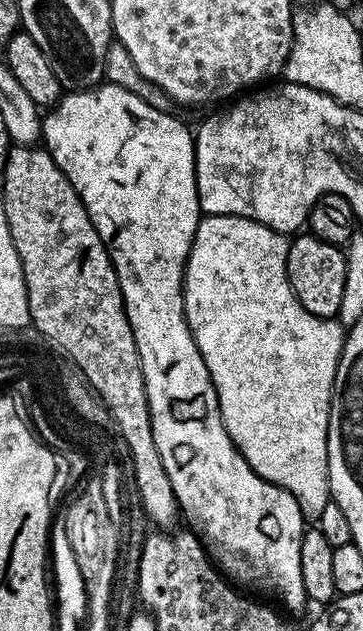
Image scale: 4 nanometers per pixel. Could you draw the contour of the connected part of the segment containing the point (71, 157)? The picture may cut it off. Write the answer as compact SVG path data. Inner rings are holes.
M100 83L93 89L77 89L64 92L57 104L50 106L49 112L43 117L42 144L51 158L65 171L69 183L77 191L81 203L89 211L93 219L93 227L97 235L107 245L107 254L115 268L117 283L121 287L123 296L123 306L129 319L129 327L133 331L133 343L137 343L137 355L141 363L141 371L145 379L145 391L147 392L147 402L149 403L149 415L153 423L153 443L157 443L157 451L161 455L161 463L165 463L165 475L169 475L169 483L173 483L175 498L179 501L179 507L184 518L188 517L195 526L193 532L204 546L210 550L209 556L216 566L221 567L224 577L232 582L244 585L242 588L260 589L263 593L275 593L275 597L280 601L278 604L284 610L299 609L302 605L308 604L307 592L303 590L301 583L301 538L305 528L305 518L299 509L297 499L289 491L261 479L249 467L249 463L239 453L238 447L229 439L225 431L225 423L221 419L219 410L219 400L217 391L213 387L213 379L209 375L209 367L205 367L205 359L197 347L197 343L191 334L191 328L185 315L183 306L183 272L187 270L187 260L189 251L193 247L195 232L201 220L201 210L199 208L199 192L195 182L195 139L192 130L187 130L187 125L183 121L178 121L171 114L171 111L164 111L151 106L143 98L139 98L133 91L127 91L124 87L110 83Z

